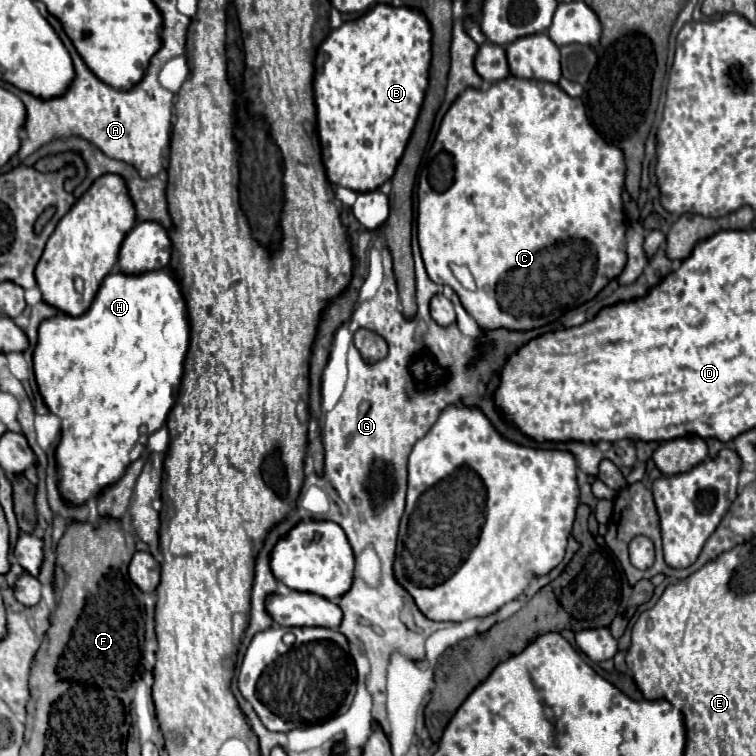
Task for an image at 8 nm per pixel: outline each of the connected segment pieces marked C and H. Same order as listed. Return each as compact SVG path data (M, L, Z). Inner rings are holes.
M508 76L504 80L500 80L498 84L490 86L488 90L464 90L464 94L460 94L460 98L456 98L456 102L450 106L450 110L446 112L446 116L442 118L440 122L440 128L438 128L438 134L428 150L428 158L426 158L426 166L420 170L418 174L418 244L420 244L420 252L422 252L422 258L424 258L424 266L426 266L426 272L430 276L432 282L436 284L448 284L452 286L452 290L460 296L460 302L462 306L468 310L468 314L478 322L478 326L482 330L492 330L492 328L510 328L510 330L530 330L530 328L538 328L538 326L544 326L548 322L554 322L558 320L566 310L570 308L576 308L576 304L584 304L588 300L592 300L612 278L616 278L620 274L620 270L624 268L626 264L626 218L624 218L624 212L622 212L622 190L624 190L624 156L622 156L622 150L616 148L616 146L610 146L606 144L598 134L596 130L590 126L588 122L588 116L586 116L586 110L584 110L584 104L580 98L570 98L558 84L552 84L552 82L536 82L536 80L524 80L524 78L514 78L514 76ZM450 264L466 264L476 280L476 286L478 290L476 292L468 292L458 280L456 276L452 274L452 270L448 268Z
M154 270L154 272L146 272L140 276L126 276L122 272L116 274L108 274L92 302L92 306L78 318L66 316L66 314L58 314L50 320L44 320L38 328L38 344L34 348L34 376L36 376L36 384L38 384L38 392L42 394L44 404L48 406L48 410L52 414L56 414L62 420L62 432L60 432L60 442L56 446L56 470L58 470L58 490L62 494L64 500L82 506L86 504L90 498L98 498L102 494L104 488L116 484L128 470L128 466L138 460L142 456L142 452L146 450L146 442L148 436L156 430L160 430L166 424L168 412L172 410L176 396L178 396L178 388L180 388L180 378L182 378L182 364L184 364L184 354L188 350L188 318L186 318L186 306L184 306L184 298L180 292L180 286L176 282L176 278L170 274L170 270Z

